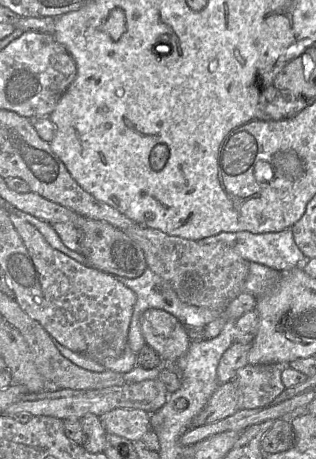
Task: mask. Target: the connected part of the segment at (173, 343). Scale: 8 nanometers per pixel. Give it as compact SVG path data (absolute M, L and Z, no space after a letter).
M150 308L142 314L141 330L146 344L150 345L163 361L178 362L191 344L185 326L175 316L161 309Z

